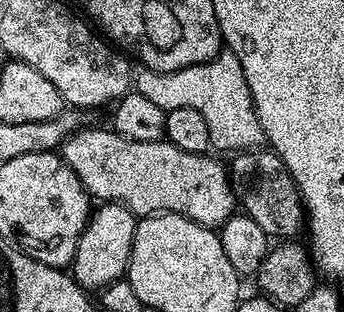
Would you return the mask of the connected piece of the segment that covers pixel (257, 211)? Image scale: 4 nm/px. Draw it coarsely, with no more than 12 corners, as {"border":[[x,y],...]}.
{"border":[[254,148],[230,161],[241,210],[272,239],[306,223],[283,159]]}

